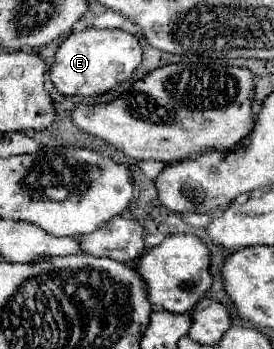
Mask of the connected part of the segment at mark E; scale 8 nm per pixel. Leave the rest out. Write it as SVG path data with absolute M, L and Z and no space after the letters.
M96 29L72 31L56 51L54 65L50 67L50 79L62 95L98 95L114 89L118 83L130 79L132 71L142 61L142 47L136 35L120 29Z

